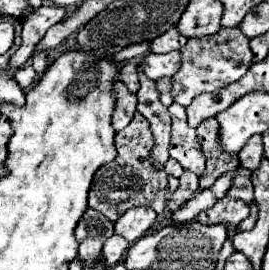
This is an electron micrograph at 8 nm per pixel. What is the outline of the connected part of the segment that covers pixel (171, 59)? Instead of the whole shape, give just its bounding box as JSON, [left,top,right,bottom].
[141,51,181,79]

